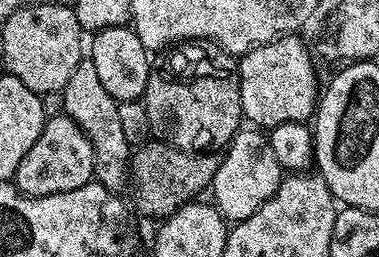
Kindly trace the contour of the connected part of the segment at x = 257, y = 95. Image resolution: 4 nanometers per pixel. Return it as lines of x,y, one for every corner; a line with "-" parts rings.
286,36
277,38
254,50
248,50
239,58
241,76
241,113
249,118
254,127
272,128
288,122
309,122
314,117
319,101
319,85
317,86
317,70
313,67
313,58
309,50
300,42
300,37

